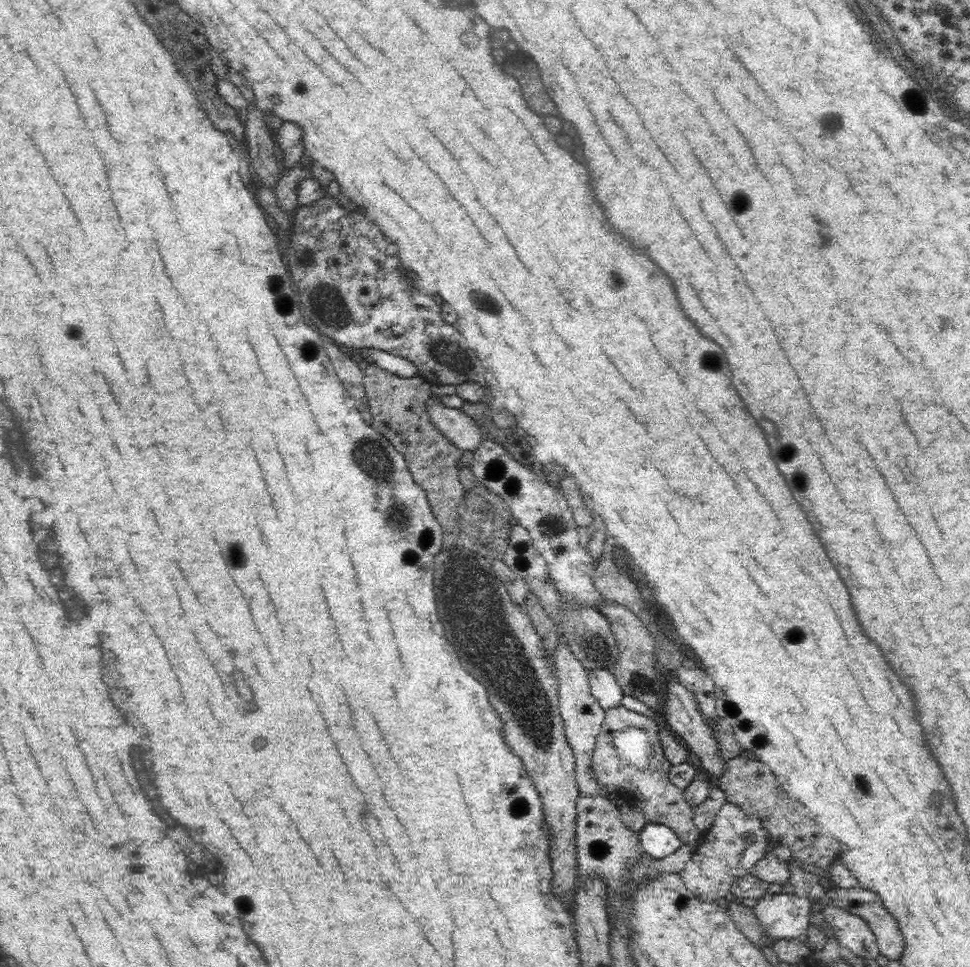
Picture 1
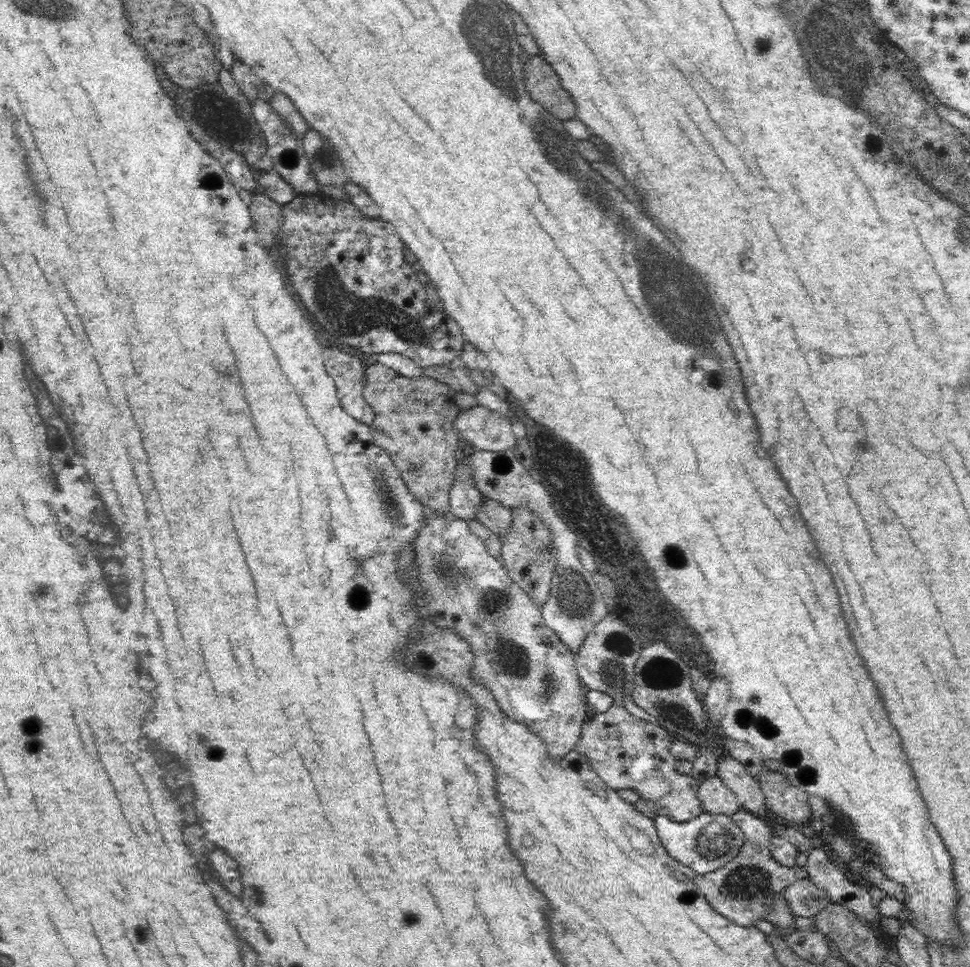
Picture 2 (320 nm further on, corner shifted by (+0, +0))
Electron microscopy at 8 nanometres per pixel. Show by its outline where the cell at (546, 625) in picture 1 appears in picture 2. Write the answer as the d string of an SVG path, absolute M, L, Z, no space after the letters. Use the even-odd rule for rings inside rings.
M514 507L511 510L511 529L501 539L501 560L503 568L509 572L512 580L518 583L524 591L526 591L536 606L541 606L546 602L546 594L544 590L538 588L538 582L542 584L544 578L544 586L548 588L550 578L552 578L552 568L548 568L548 572L540 572L538 568L544 566L544 562L552 560L550 552L547 552L546 546L551 544L550 532L548 527L542 523L540 517L534 517L534 513L528 507Z

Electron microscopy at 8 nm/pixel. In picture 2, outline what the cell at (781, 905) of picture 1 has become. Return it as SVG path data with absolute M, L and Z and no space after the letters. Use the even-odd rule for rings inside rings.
M810 877L796 879L792 886L784 890L783 896L795 916L806 916L806 918L816 916L830 903L828 893L818 888Z

